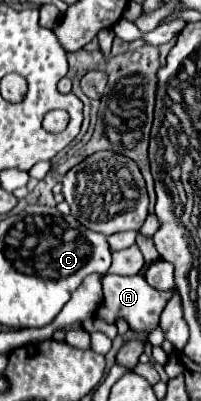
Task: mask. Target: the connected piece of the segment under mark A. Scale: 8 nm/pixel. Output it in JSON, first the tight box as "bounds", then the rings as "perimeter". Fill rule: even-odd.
{"bounds":[97,274,171,332],"perimeter":[[[109,274],[103,278],[103,304],[97,310],[97,318],[103,318],[107,322],[115,322],[117,318],[125,318],[127,324],[133,330],[143,330],[143,332],[151,332],[153,328],[159,326],[159,316],[167,304],[167,300],[171,298],[171,290],[167,292],[159,292],[155,288],[151,288],[147,284],[145,278],[137,276],[115,276]]]}

